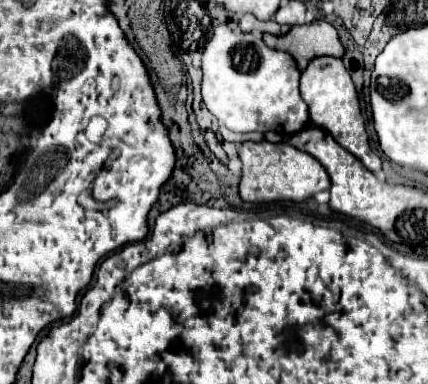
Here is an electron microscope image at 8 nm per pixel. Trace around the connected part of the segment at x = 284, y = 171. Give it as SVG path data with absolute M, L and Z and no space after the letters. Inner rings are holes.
M247 141L239 149L239 159L243 161L243 177L239 183L239 193L241 193L241 199L249 203L303 201L331 187L325 167L315 157L311 157L305 151L295 149L289 143Z

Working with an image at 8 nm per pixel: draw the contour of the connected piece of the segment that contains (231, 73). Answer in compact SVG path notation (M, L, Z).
M217 25L213 37L203 49L203 101L207 109L229 131L275 131L291 135L309 123L309 109L299 95L299 69L285 51L271 49L257 33L233 31L229 25Z

